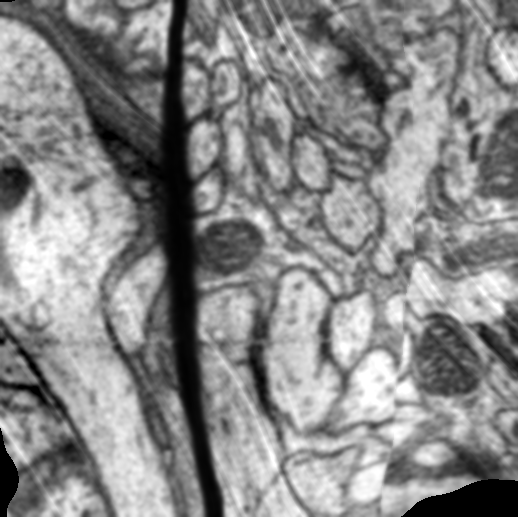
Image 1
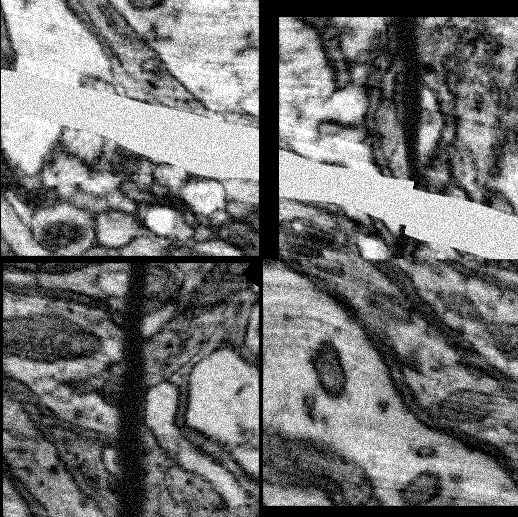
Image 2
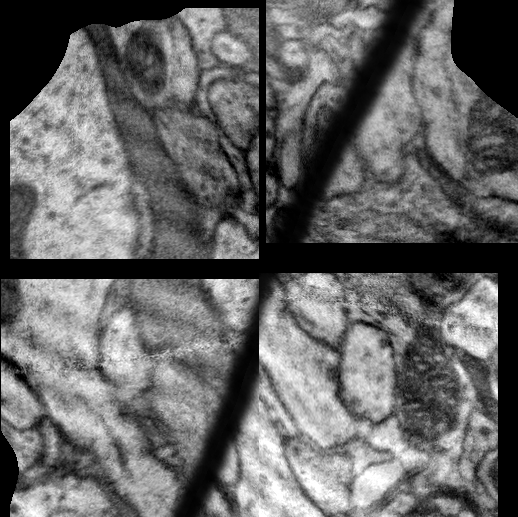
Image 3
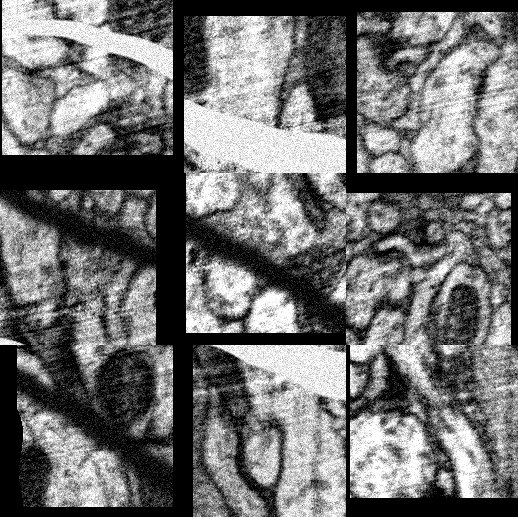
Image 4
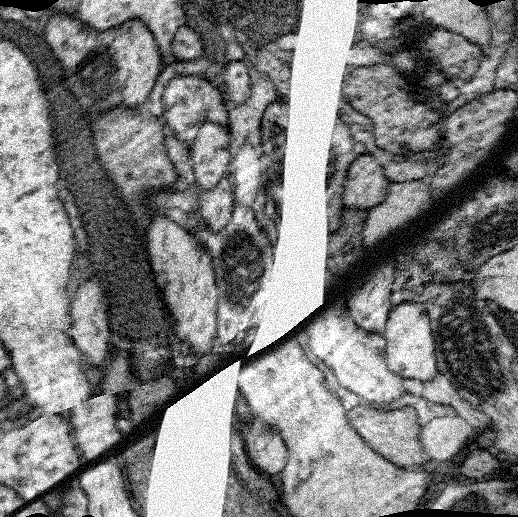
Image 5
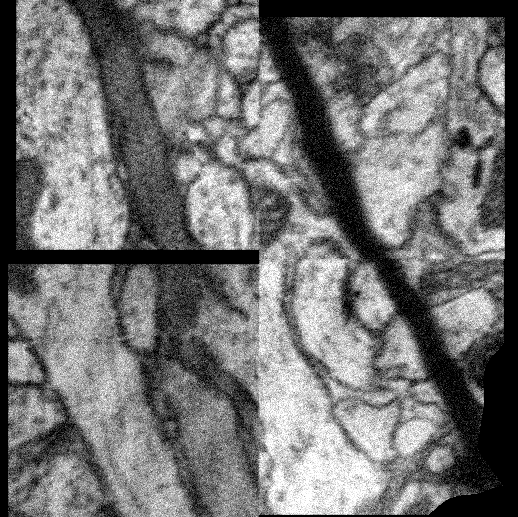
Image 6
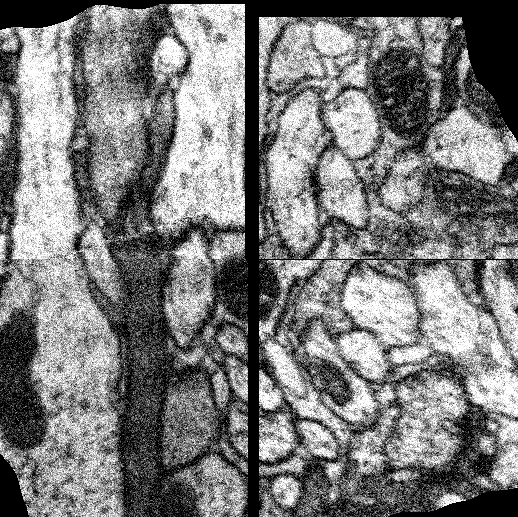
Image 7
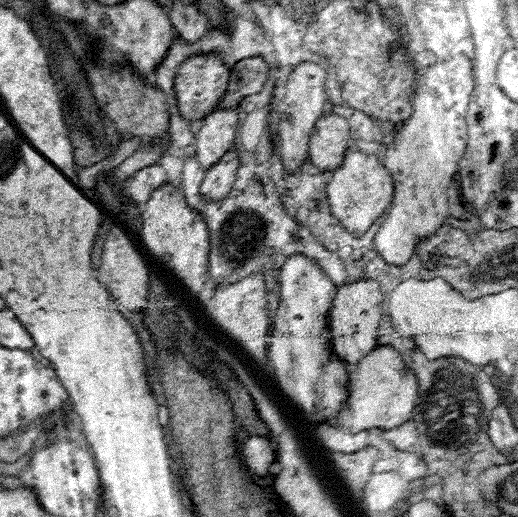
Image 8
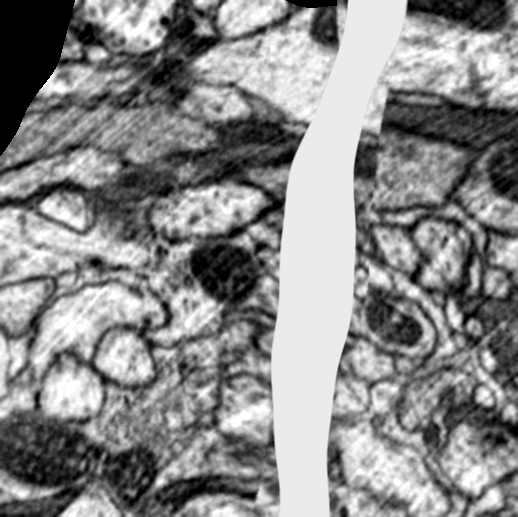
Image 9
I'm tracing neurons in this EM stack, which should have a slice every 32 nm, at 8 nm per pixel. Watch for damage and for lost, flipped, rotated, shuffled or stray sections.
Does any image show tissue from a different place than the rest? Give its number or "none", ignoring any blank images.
2

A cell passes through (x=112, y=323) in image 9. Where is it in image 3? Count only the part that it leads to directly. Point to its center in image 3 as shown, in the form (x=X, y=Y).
(x=303, y=375)

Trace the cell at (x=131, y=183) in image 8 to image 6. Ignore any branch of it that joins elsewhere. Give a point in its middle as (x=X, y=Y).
(x=188, y=167)

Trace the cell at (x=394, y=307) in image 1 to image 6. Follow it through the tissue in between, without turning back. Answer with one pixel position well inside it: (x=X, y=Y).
(x=449, y=330)

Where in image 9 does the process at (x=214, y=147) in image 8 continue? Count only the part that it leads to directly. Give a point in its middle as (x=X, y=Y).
(x=395, y=247)

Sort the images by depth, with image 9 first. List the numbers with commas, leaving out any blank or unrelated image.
9, 4, 3, 5, 7, 6, 1, 8

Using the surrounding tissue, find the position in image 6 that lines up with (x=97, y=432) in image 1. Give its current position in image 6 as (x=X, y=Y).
(x=93, y=418)

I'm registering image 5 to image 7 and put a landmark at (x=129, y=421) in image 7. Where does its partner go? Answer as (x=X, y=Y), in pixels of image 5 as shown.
(x=66, y=167)

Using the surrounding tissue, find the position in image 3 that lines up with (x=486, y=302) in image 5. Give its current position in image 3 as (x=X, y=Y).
(x=454, y=351)

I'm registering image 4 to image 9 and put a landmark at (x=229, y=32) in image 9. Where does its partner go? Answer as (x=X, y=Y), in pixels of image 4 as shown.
(x=375, y=345)

